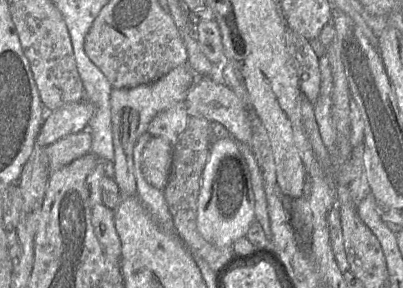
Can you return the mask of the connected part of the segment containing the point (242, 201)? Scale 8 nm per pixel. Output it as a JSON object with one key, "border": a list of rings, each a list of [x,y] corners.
{"border":[[[233,137],[215,139],[209,149],[208,160],[204,166],[197,198],[197,230],[209,243],[217,247],[232,247],[234,242],[246,236],[255,219],[255,199],[246,159],[240,152]]]}

